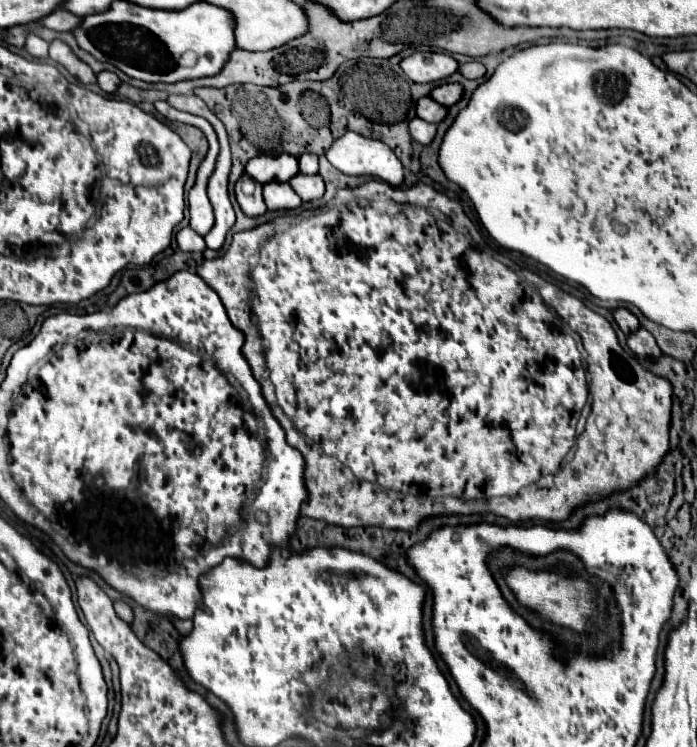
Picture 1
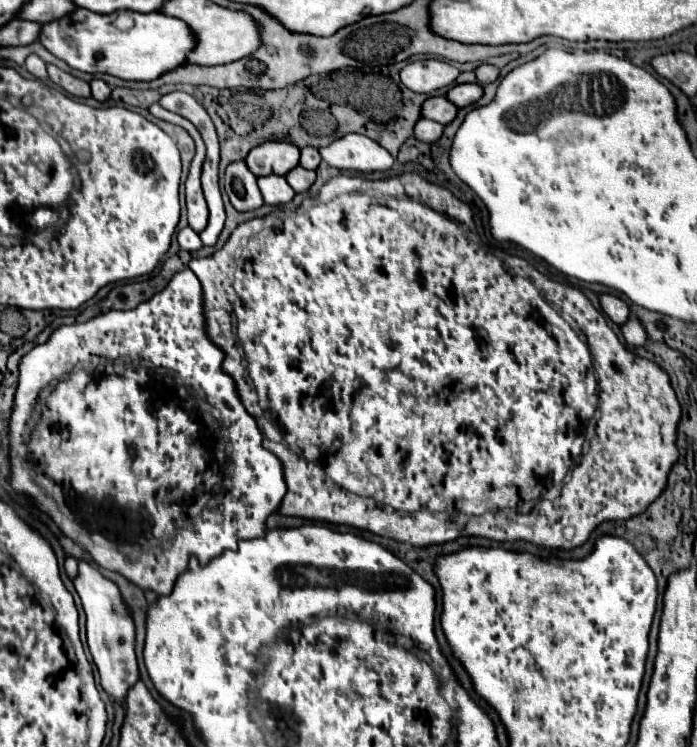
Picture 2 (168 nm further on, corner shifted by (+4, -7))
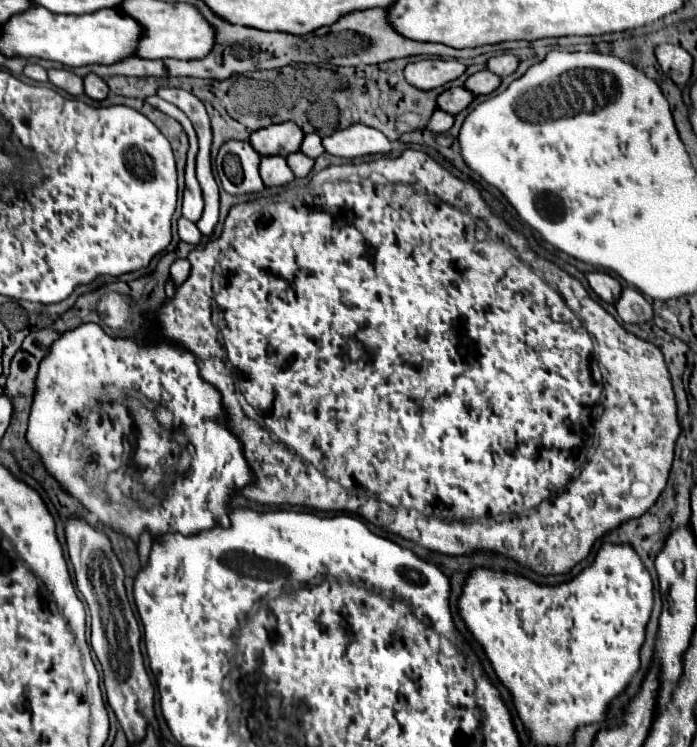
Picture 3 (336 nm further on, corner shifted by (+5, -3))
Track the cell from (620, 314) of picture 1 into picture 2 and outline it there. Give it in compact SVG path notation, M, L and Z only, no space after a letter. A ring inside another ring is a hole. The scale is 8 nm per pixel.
M603 294L599 300L601 300L603 312L605 312L617 326L623 326L623 324L629 320L629 316L631 316L629 306L627 306L621 298L611 296L611 294Z

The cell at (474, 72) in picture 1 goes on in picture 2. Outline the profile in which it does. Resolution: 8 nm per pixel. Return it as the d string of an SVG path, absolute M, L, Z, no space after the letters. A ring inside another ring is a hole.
M481 64L481 66L475 70L475 76L477 76L477 82L489 84L489 82L493 82L493 80L499 76L499 68L495 68L495 66L491 66L491 64Z

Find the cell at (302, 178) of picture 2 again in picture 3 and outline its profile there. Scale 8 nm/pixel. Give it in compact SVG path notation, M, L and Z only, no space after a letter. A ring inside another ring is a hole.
M292 152L292 154L288 154L288 166L292 168L292 172L294 172L294 176L296 178L304 178L304 176L308 176L310 172L312 172L312 166L314 166L314 160L312 158L308 158L304 152Z

